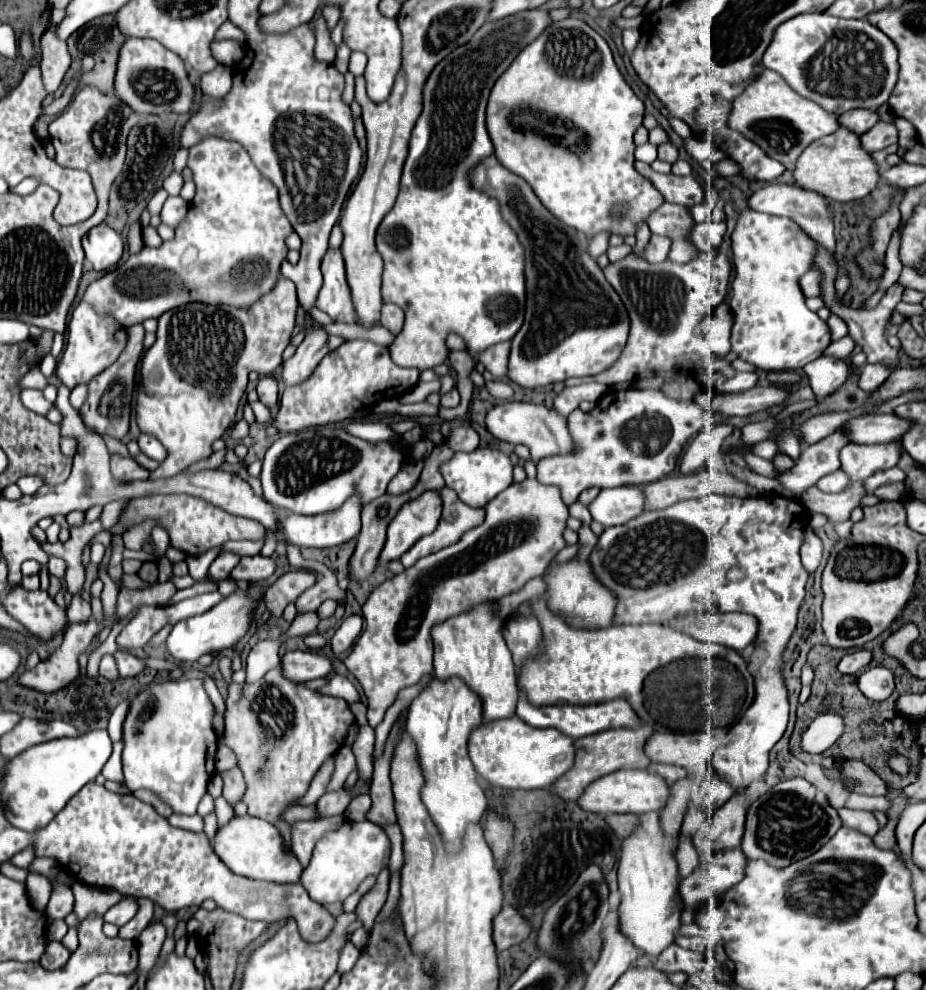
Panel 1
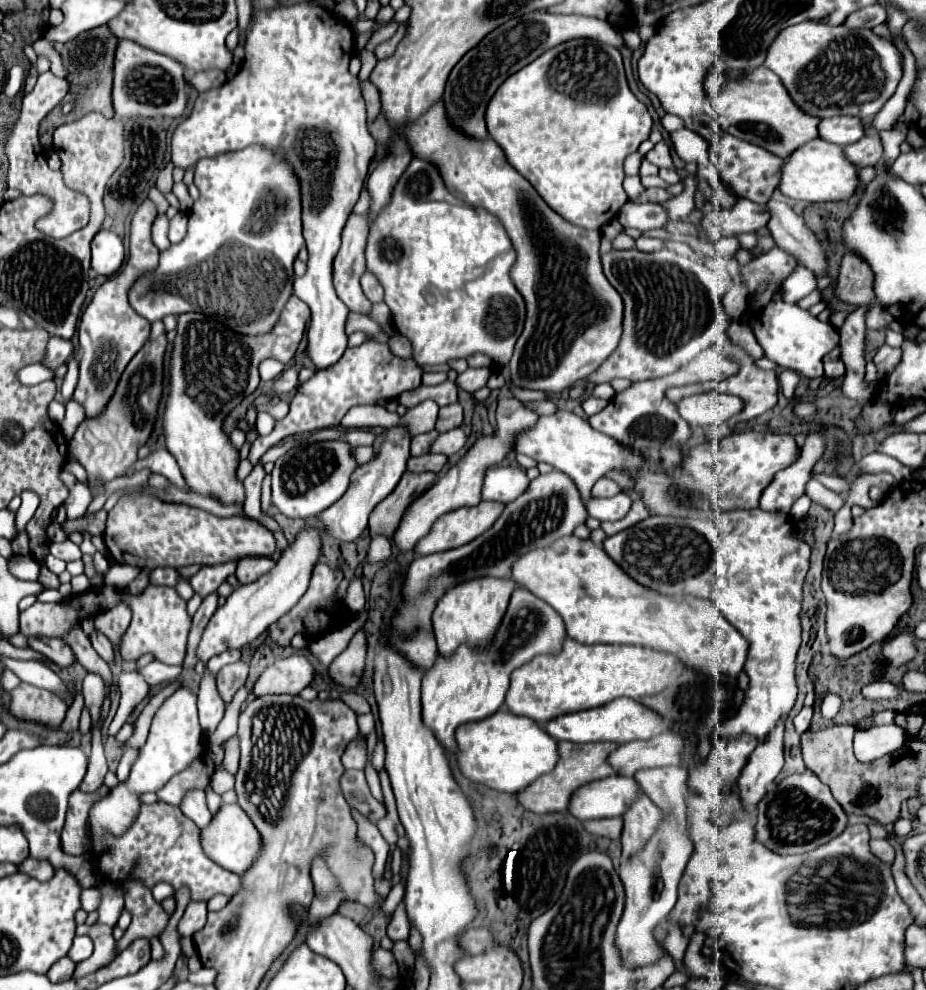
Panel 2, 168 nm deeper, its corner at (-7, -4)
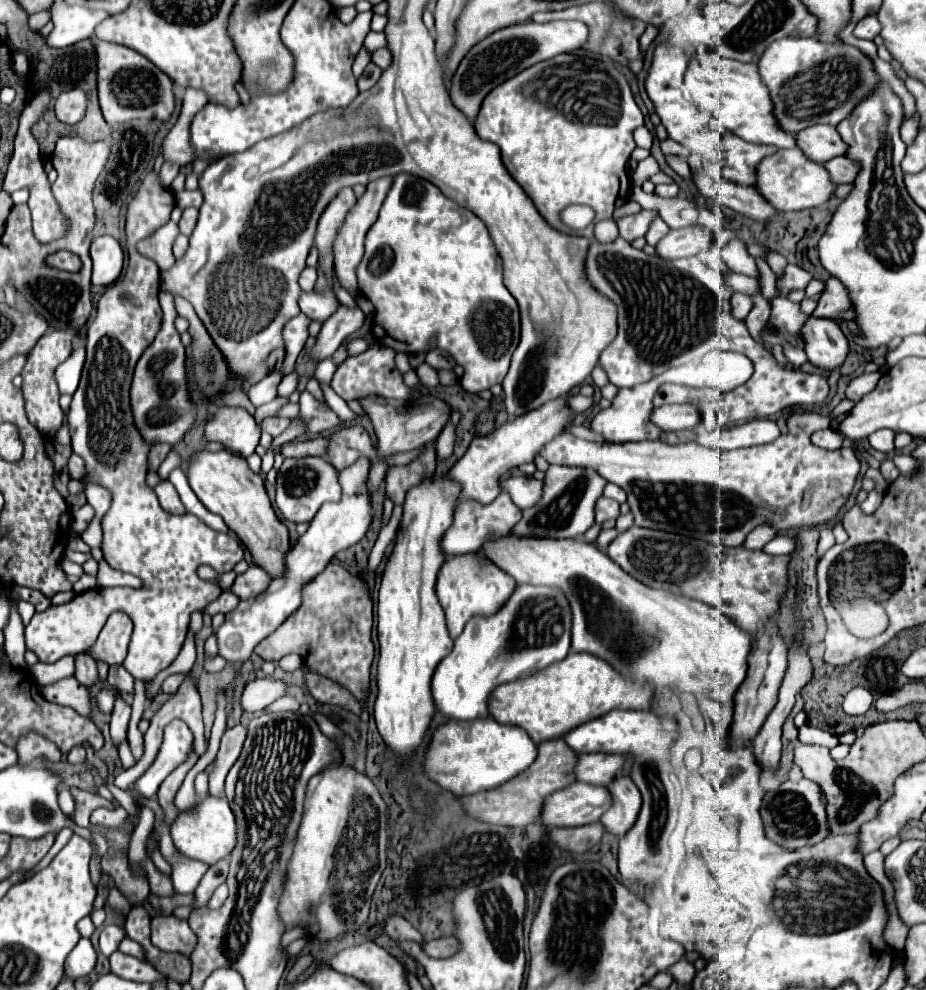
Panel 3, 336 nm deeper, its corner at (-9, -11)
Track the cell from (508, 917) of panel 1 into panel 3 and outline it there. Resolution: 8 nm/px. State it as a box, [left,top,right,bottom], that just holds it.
[421,938,459,958]

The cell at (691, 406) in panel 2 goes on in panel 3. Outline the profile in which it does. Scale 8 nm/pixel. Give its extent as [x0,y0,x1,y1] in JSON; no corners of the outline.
[649,404,701,432]

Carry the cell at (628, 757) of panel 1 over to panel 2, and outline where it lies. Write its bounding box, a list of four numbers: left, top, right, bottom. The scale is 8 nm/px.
[519,741,619,813]

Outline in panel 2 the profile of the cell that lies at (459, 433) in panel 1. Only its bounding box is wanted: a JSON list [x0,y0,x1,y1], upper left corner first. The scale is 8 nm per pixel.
[431,427,467,455]

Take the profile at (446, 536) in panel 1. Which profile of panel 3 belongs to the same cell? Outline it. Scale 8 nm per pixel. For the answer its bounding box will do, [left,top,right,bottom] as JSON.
[441,488,521,554]

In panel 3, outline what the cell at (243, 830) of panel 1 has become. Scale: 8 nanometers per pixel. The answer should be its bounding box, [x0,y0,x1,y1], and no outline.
[169,796,235,864]

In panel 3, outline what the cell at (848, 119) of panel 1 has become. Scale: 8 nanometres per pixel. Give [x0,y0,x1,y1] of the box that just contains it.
[795,124,847,164]

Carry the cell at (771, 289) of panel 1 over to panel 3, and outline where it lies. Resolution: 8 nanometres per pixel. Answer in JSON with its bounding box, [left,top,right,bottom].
[785,346,807,368]

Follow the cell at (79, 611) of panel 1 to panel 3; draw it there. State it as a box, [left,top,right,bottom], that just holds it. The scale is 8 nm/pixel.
[109,666,135,694]

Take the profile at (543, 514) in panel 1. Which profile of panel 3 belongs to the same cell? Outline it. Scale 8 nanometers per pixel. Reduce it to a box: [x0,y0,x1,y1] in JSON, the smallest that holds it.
[513,464,607,538]

